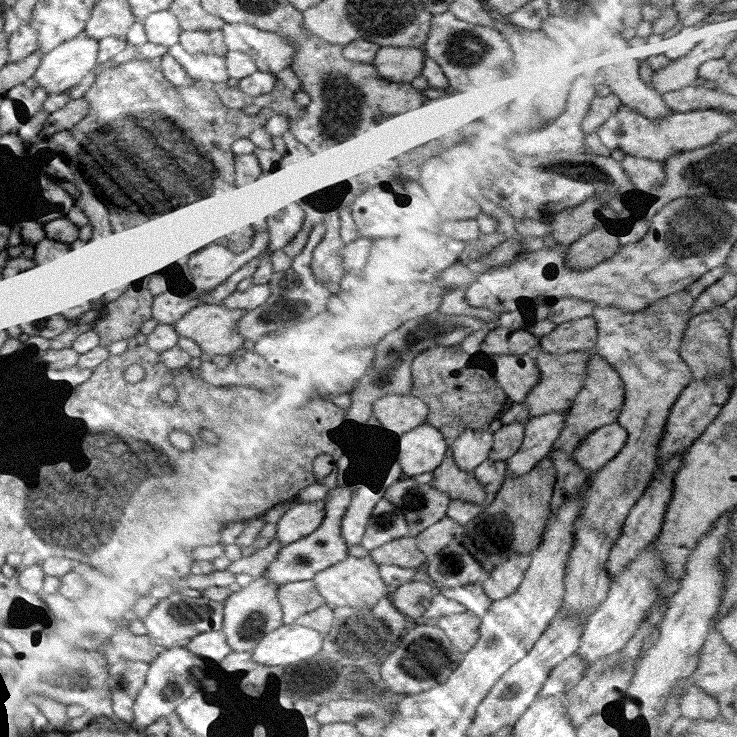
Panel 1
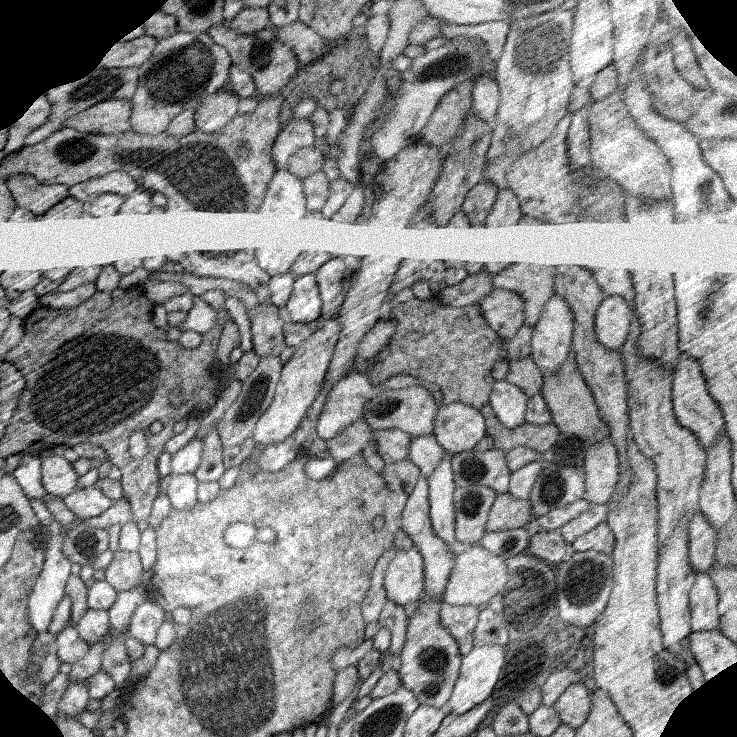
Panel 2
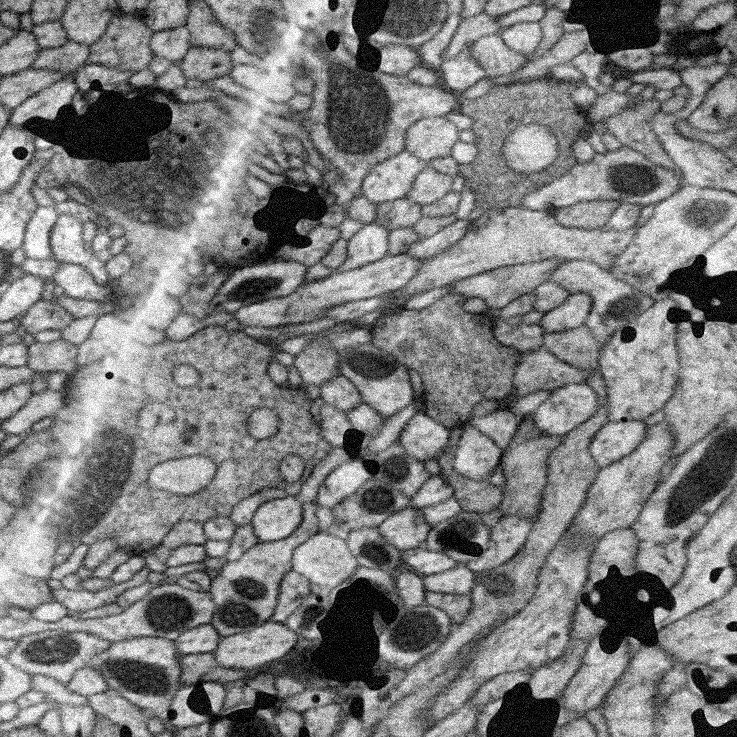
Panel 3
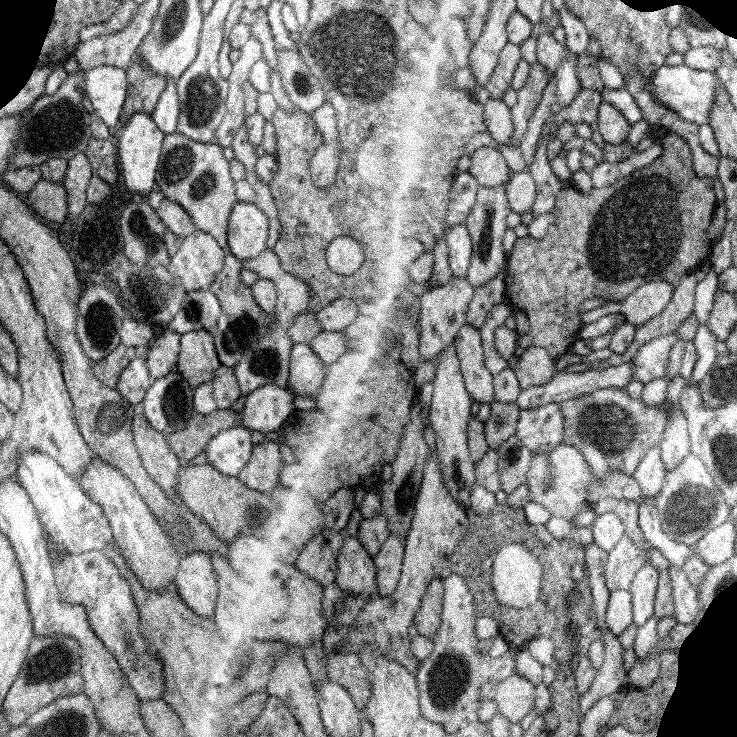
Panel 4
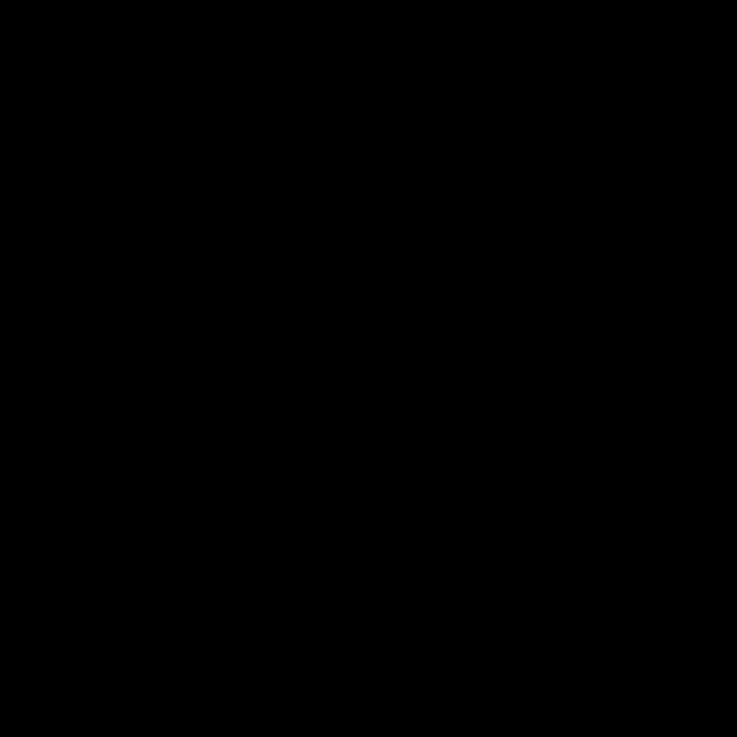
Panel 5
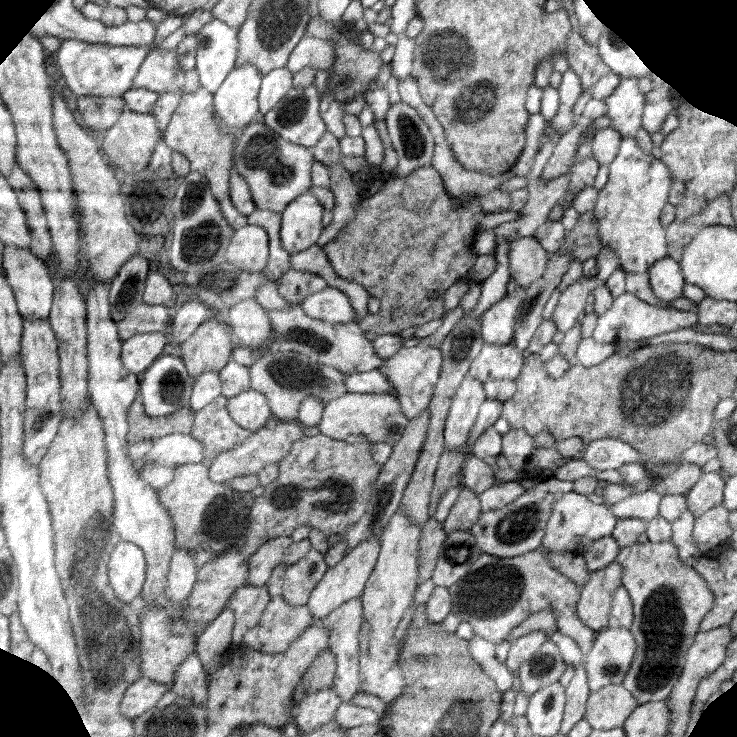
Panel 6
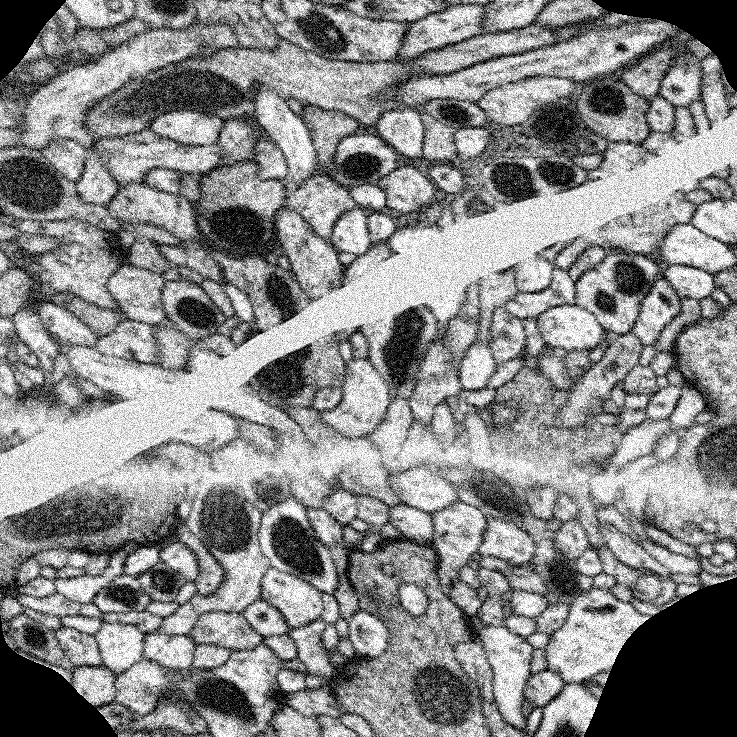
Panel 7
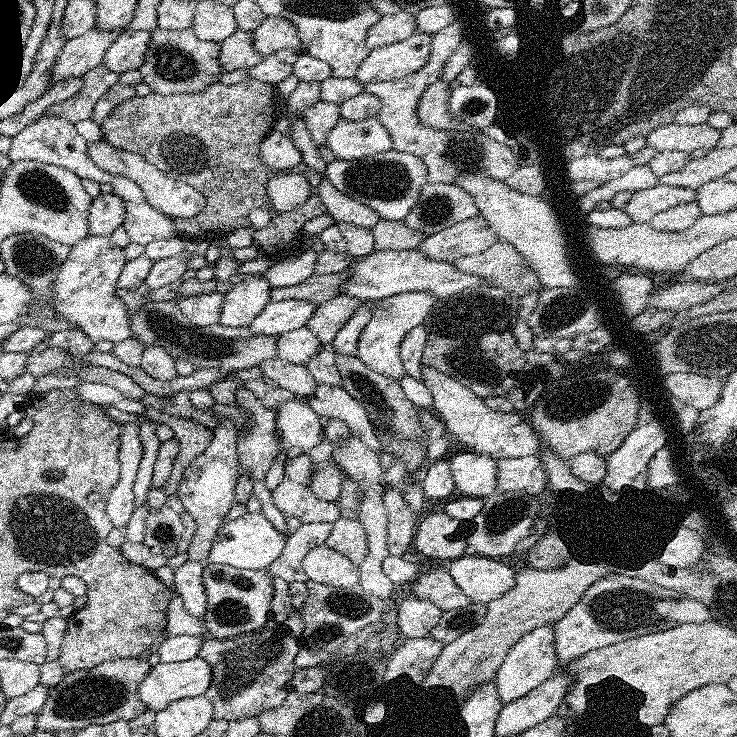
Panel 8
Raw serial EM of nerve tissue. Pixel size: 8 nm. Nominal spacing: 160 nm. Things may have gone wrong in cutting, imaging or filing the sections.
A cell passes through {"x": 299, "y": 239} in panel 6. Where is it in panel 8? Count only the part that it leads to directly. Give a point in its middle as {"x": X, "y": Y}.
{"x": 251, "y": 543}

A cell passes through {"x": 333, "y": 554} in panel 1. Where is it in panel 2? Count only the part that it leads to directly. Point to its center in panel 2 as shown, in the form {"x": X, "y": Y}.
{"x": 439, "y": 562}

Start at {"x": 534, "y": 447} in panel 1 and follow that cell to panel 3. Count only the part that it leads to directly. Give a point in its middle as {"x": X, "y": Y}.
{"x": 572, "y": 404}

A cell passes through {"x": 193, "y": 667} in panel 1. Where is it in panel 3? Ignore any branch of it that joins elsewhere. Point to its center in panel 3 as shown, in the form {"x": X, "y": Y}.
{"x": 147, "y": 671}

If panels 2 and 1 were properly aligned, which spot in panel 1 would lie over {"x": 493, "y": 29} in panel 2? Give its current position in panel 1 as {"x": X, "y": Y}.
{"x": 678, "y": 179}

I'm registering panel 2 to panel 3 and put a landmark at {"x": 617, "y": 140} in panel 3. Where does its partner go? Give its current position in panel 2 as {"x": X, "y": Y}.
{"x": 430, "y": 36}

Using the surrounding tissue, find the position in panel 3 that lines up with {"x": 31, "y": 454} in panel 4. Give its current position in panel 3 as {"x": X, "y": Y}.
{"x": 560, "y": 647}

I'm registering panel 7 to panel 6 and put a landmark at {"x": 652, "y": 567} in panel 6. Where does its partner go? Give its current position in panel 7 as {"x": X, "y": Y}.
{"x": 252, "y": 675}

